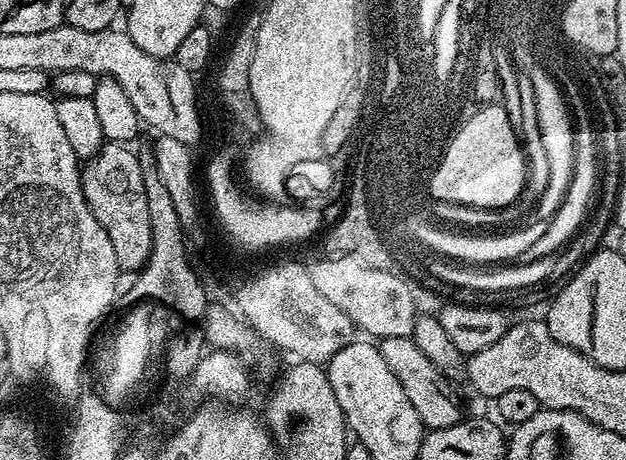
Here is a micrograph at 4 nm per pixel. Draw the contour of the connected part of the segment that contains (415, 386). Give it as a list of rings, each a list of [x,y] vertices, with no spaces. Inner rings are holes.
[[[384,337],[377,342],[377,347],[380,355],[384,355],[384,363],[388,363],[392,375],[400,379],[404,395],[408,395],[412,407],[416,407],[416,415],[420,415],[427,430],[452,427],[457,421],[463,420],[462,401],[454,390],[455,382],[445,377],[432,359],[427,359],[424,351],[416,347],[413,337]]]

